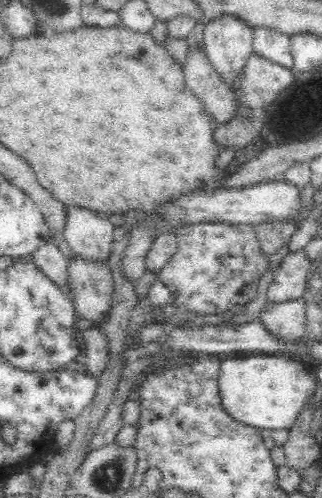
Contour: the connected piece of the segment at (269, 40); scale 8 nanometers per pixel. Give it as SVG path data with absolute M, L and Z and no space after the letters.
M265 27L253 28L253 48L258 55L295 72L290 36L283 35L279 31L271 31Z

